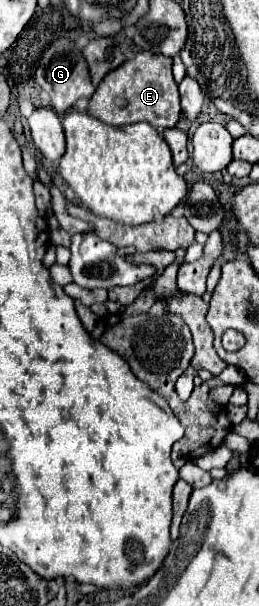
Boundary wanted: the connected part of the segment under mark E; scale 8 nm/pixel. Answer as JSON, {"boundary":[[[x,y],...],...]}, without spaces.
{"boundary":[[[139,52],[133,60],[123,62],[123,66],[105,76],[89,102],[89,114],[111,126],[149,122],[151,126],[163,130],[175,128],[181,118],[181,104],[171,66],[173,58],[167,58],[163,54]]]}

